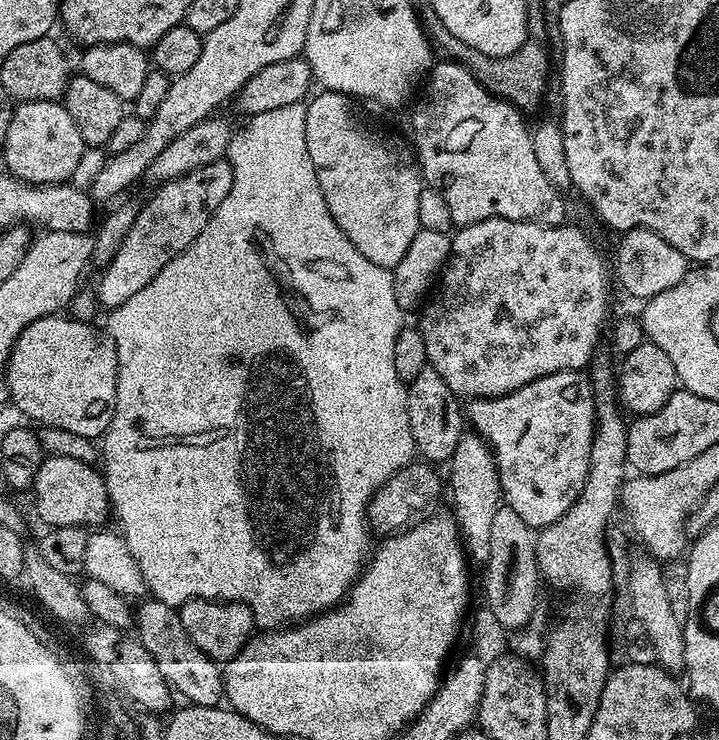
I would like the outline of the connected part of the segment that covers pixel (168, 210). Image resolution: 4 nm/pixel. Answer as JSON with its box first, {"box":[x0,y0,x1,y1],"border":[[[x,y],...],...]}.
{"box":[99,159,232,306],"border":[[[227,159],[210,162],[210,166],[202,166],[190,174],[177,180],[159,185],[156,193],[147,201],[143,201],[138,218],[134,218],[134,226],[130,226],[130,234],[126,234],[126,242],[118,246],[118,254],[99,273],[100,300],[107,306],[115,306],[134,298],[142,286],[150,286],[156,275],[174,258],[178,258],[206,230],[206,222],[222,206],[222,198],[230,194],[232,185],[232,168]]]}

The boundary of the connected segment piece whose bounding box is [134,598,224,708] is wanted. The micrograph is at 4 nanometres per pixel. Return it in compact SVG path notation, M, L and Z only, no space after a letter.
M155 598L141 599L134 608L134 632L146 654L158 662L158 671L162 673L162 678L166 678L177 697L185 696L189 705L207 708L215 708L224 700L224 673L221 665L202 654L202 650L190 642L190 634L186 634L186 626L182 626L180 613L173 605Z

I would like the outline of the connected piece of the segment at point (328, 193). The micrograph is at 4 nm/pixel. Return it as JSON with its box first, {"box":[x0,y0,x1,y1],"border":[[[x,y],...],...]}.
{"box":[306,92,426,269],"border":[[[318,92],[306,104],[306,150],[314,162],[322,198],[358,254],[370,258],[374,266],[395,269],[421,227],[418,198],[426,185],[417,157],[409,145],[407,148],[402,141],[367,128],[356,117],[351,95]]]}

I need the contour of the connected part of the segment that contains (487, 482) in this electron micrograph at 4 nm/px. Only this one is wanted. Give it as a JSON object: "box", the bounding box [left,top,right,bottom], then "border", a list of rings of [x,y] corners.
{"box":[446,434,502,561],"border":[[[465,434],[454,446],[454,454],[446,462],[446,488],[452,491],[451,515],[455,516],[460,528],[460,538],[464,541],[464,551],[473,561],[487,561],[490,554],[490,529],[494,519],[494,510],[502,507],[502,493],[498,466],[492,447],[475,434]]]}

